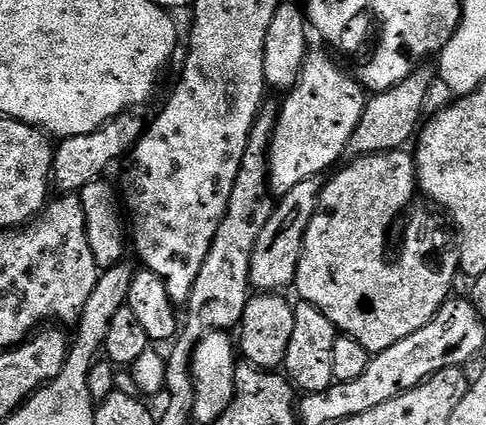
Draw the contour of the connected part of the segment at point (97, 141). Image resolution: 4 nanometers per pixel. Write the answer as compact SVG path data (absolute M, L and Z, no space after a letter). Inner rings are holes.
M134 116L114 118L91 134L61 139L54 152L53 185L62 192L81 192L88 184L99 181L117 158L125 159L144 133L144 122L130 117Z

